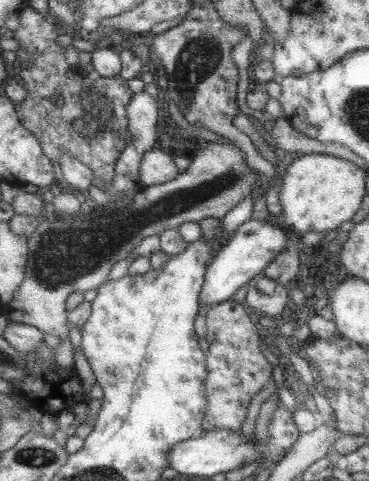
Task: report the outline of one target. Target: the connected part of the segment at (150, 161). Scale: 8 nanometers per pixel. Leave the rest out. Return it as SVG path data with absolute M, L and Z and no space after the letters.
M160 149L147 150L142 157L139 177L140 182L145 186L170 182L178 176L178 169L172 161L172 157Z

